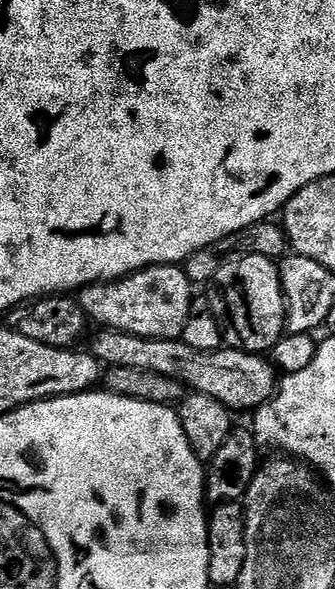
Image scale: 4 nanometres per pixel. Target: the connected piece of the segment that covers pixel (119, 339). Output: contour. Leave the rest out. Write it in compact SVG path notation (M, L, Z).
M102 329L94 338L89 338L88 351L103 366L137 367L140 371L152 371L156 375L168 375L176 379L187 390L203 393L231 411L260 408L265 401L274 396L279 384L280 373L265 356L256 353L245 353L242 349L223 347L216 353L201 353L188 347L181 339L144 339L140 335L128 335L115 329Z

